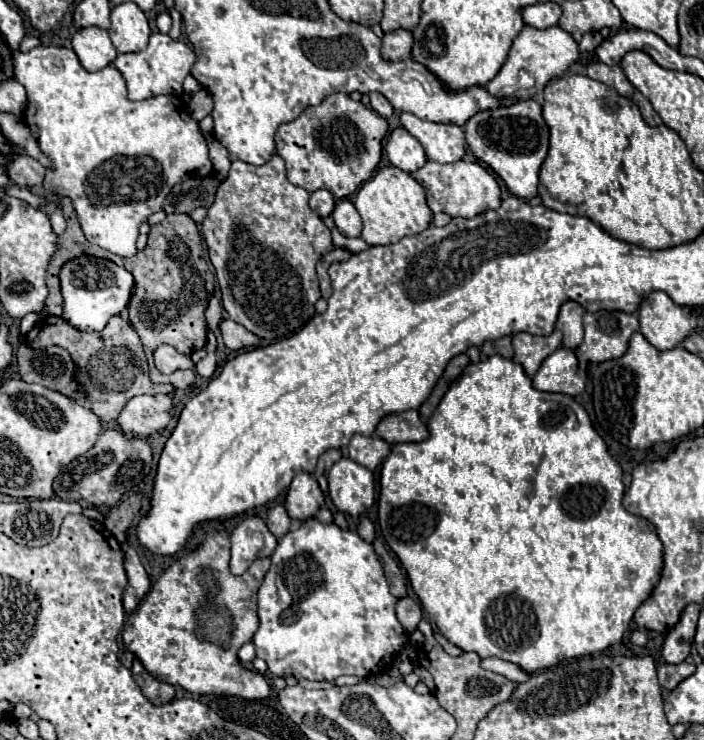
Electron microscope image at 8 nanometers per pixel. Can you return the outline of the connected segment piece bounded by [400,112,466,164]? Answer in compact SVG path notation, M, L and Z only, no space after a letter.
M408 112L400 114L400 124L424 146L428 160L442 164L458 162L466 154L466 140L460 126L426 122Z

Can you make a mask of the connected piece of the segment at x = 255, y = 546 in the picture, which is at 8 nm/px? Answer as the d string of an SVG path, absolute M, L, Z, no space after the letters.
M258 516L244 518L230 536L232 558L230 572L234 576L244 574L256 558L270 558L276 550L276 538Z

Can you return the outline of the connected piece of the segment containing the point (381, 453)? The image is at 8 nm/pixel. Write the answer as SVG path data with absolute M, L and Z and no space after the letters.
M354 436L348 444L350 458L366 466L368 470L376 470L388 452L390 452L390 444L382 442L382 438L378 436Z

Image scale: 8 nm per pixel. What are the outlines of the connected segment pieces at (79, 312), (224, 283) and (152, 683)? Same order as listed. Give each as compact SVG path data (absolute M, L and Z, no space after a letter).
M78 256L68 260L60 268L60 290L62 290L62 318L82 332L100 332L108 320L126 310L134 288L134 278L124 266L116 266L110 260L94 256Z
M278 154L262 166L232 162L230 176L220 184L216 200L202 222L208 256L216 268L218 286L222 290L224 310L234 322L262 340L278 340L298 332L314 316L314 304L320 298L316 264L334 244L322 218L310 210L308 196L304 188L294 186L286 178L284 160Z
M134 660L134 666L132 666L132 676L136 680L136 684L142 688L144 696L152 702L152 704L166 704L174 698L174 686L170 684L164 684L164 682L158 682L154 676L150 676L144 666Z

